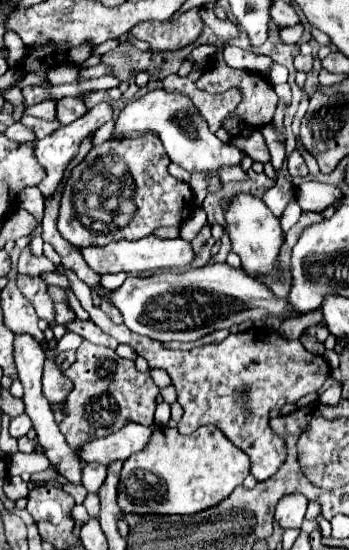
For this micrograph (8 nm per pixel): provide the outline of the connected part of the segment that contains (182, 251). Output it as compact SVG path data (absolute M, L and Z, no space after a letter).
M147 236L141 240L117 240L107 246L87 246L83 248L83 258L91 266L93 272L97 274L107 274L107 272L127 272L127 274L143 274L159 268L185 268L187 264L193 262L195 254L189 242L183 238L157 238L157 236Z

